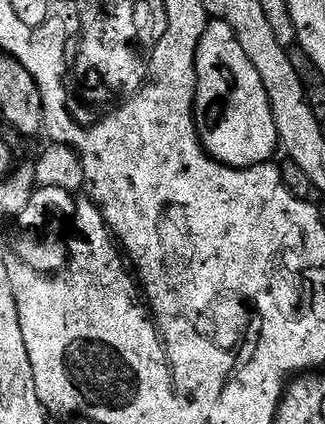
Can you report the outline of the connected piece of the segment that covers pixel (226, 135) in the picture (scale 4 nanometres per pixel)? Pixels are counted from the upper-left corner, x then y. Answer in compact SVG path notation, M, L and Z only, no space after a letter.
M209 18L197 46L196 73L192 115L205 153L222 165L241 169L269 162L278 151L278 140L268 90L226 21Z

